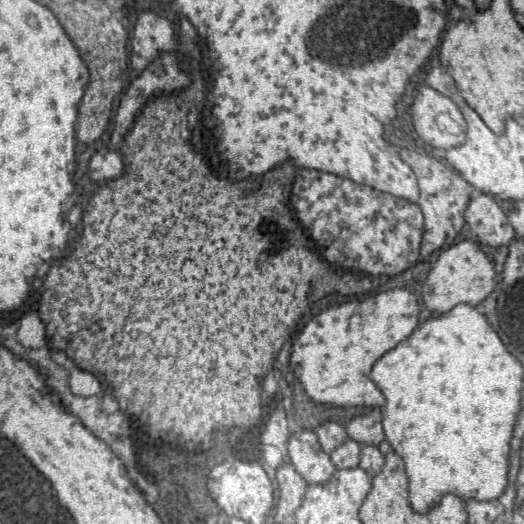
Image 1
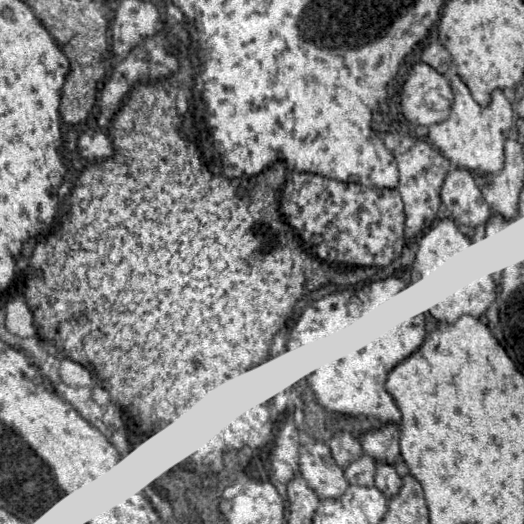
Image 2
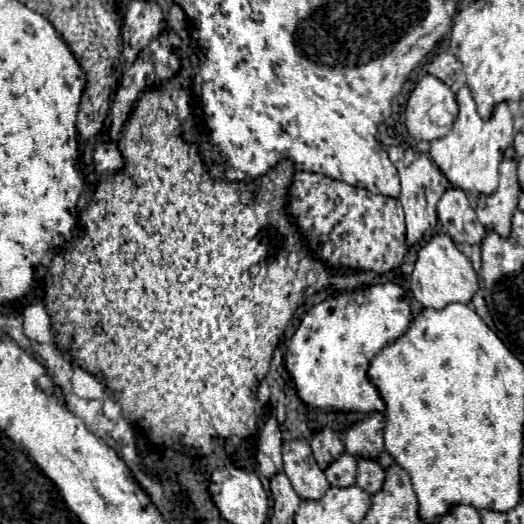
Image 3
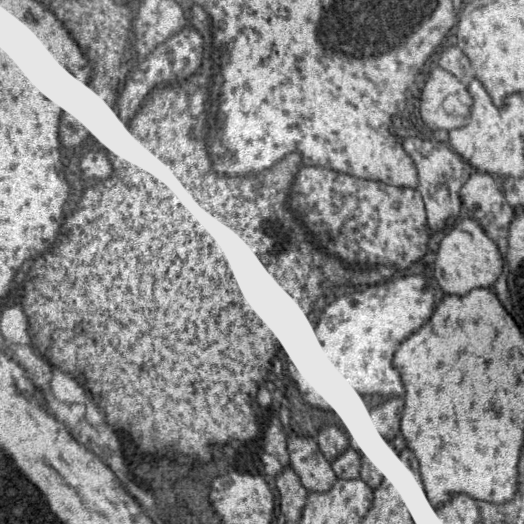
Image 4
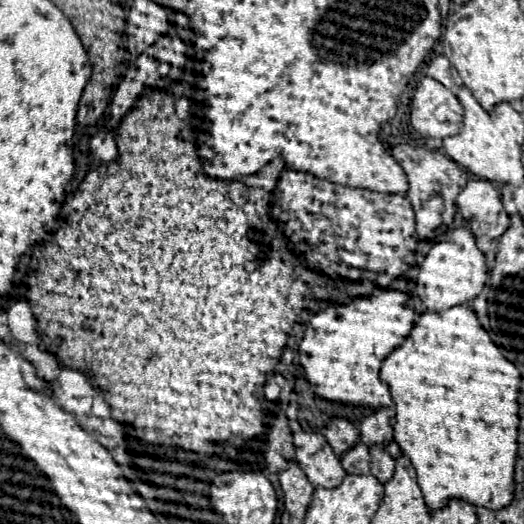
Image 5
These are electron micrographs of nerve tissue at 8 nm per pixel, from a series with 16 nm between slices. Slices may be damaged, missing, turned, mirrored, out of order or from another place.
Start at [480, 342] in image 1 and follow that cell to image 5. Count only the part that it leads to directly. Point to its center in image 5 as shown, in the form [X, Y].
[454, 391]

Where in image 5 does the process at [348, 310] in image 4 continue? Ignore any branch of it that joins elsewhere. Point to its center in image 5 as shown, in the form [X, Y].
[343, 356]

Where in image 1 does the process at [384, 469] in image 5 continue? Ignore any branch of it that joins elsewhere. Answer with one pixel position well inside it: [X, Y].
[372, 461]

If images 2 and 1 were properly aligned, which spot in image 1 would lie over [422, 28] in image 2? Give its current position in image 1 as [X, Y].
[423, 52]

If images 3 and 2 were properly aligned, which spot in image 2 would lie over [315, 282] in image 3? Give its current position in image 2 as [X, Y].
[313, 280]

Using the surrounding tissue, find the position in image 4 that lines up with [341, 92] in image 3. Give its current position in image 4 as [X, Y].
[358, 83]

